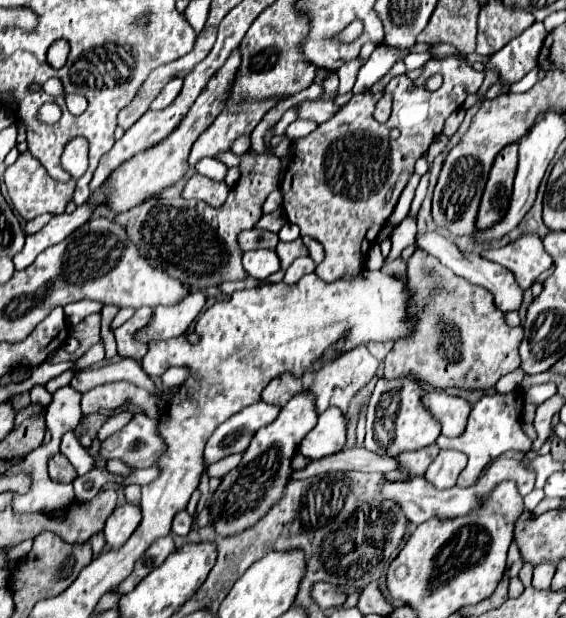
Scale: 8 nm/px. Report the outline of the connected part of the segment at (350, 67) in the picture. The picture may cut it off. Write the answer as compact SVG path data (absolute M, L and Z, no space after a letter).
M355 58L351 62L345 62L339 70L337 70L337 76L339 76L339 94L347 94L351 92L355 80L357 80L357 72L359 68L365 64L365 60L361 58Z

